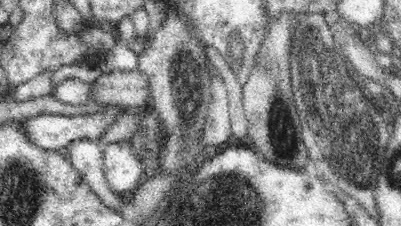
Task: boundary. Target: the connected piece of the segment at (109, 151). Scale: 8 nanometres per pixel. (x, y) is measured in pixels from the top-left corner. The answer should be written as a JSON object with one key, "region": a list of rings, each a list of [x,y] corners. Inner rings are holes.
{"region":[[[122,140],[103,147],[103,172],[113,193],[137,189],[143,166],[130,142]]]}

